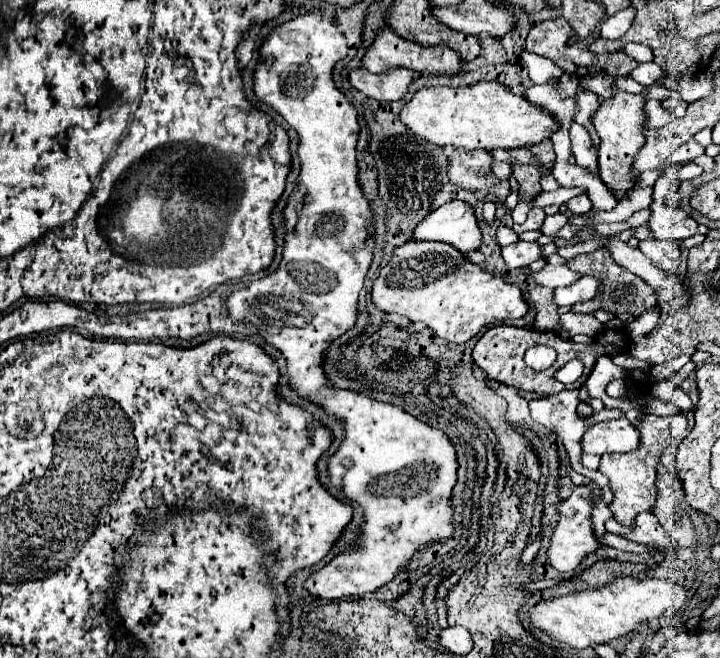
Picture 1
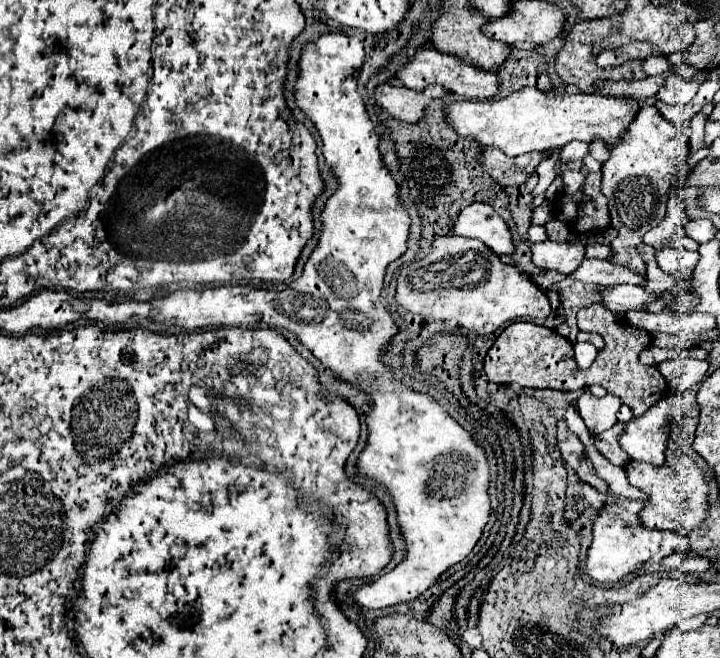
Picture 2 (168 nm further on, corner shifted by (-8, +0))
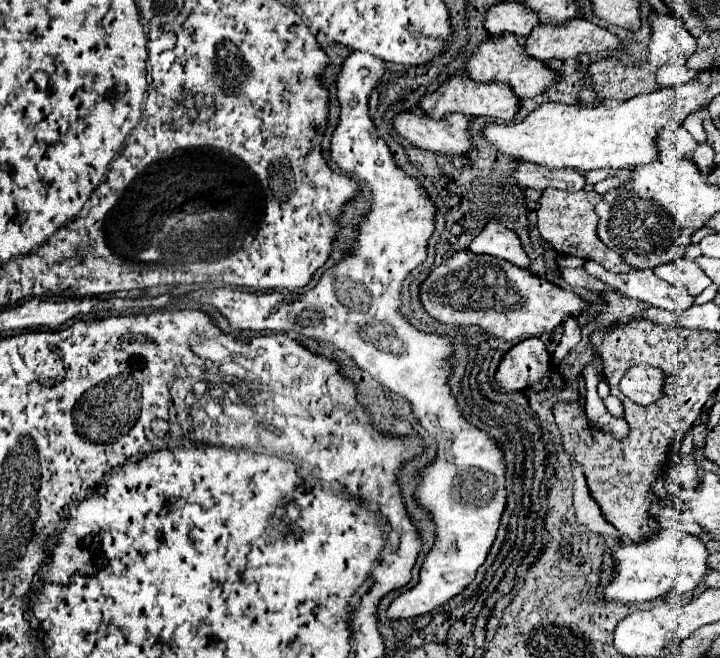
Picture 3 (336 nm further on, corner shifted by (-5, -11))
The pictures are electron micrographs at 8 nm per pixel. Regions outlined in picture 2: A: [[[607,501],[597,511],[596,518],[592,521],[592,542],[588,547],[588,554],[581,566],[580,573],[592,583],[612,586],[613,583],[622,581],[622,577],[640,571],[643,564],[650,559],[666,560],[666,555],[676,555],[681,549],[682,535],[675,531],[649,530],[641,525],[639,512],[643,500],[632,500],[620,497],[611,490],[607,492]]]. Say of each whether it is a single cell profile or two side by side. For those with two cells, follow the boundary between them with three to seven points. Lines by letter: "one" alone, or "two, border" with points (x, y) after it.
A: one

